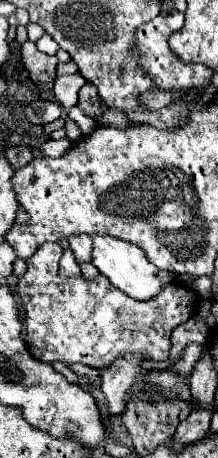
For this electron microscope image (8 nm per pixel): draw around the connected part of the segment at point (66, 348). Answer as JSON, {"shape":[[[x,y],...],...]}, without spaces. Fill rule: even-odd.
{"shape":[[[43,243],[35,255],[27,259],[27,271],[19,275],[17,281],[17,295],[21,297],[21,307],[25,311],[25,343],[29,353],[45,363],[61,361],[65,365],[71,363],[83,363],[89,367],[107,367],[115,359],[137,353],[143,357],[149,357],[153,361],[167,361],[171,353],[171,333],[175,327],[183,325],[197,309],[197,295],[191,291],[191,287],[183,283],[167,283],[157,297],[151,297],[147,301],[135,301],[117,287],[107,281],[101,273],[95,279],[85,279],[83,275],[77,277],[65,277],[59,273],[59,259],[63,255],[63,249],[59,243]]]}

